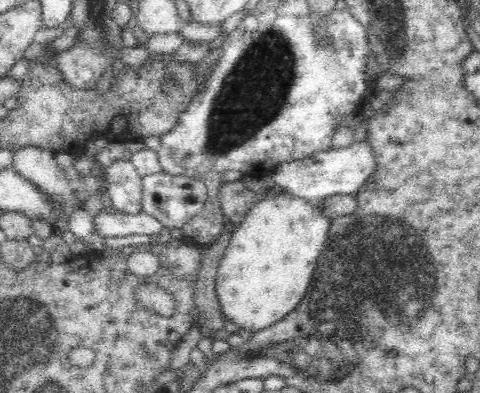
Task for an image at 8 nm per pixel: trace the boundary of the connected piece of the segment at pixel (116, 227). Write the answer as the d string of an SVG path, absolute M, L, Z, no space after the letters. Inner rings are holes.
M109 210L92 217L94 233L102 237L124 237L132 234L154 236L160 233L163 224L153 216L140 211L132 214Z

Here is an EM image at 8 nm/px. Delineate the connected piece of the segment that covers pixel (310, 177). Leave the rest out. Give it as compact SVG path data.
M363 139L359 142L354 141L346 148L330 148L313 152L300 160L277 164L271 169L272 173L269 176L279 189L315 204L321 198L326 199L334 195L355 195L366 184L374 170L374 151L370 143Z

